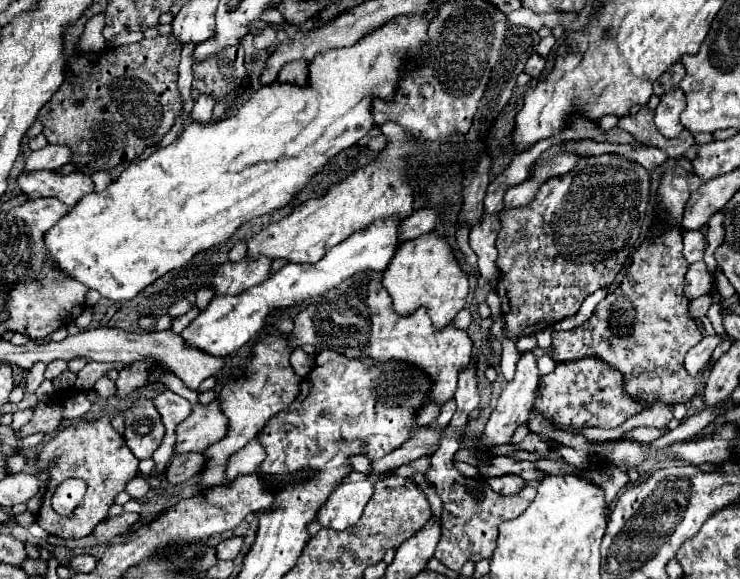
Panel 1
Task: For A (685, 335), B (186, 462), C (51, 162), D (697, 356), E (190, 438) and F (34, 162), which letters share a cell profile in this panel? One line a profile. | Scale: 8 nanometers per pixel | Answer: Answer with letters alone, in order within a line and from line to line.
A
B
C F
D
E

